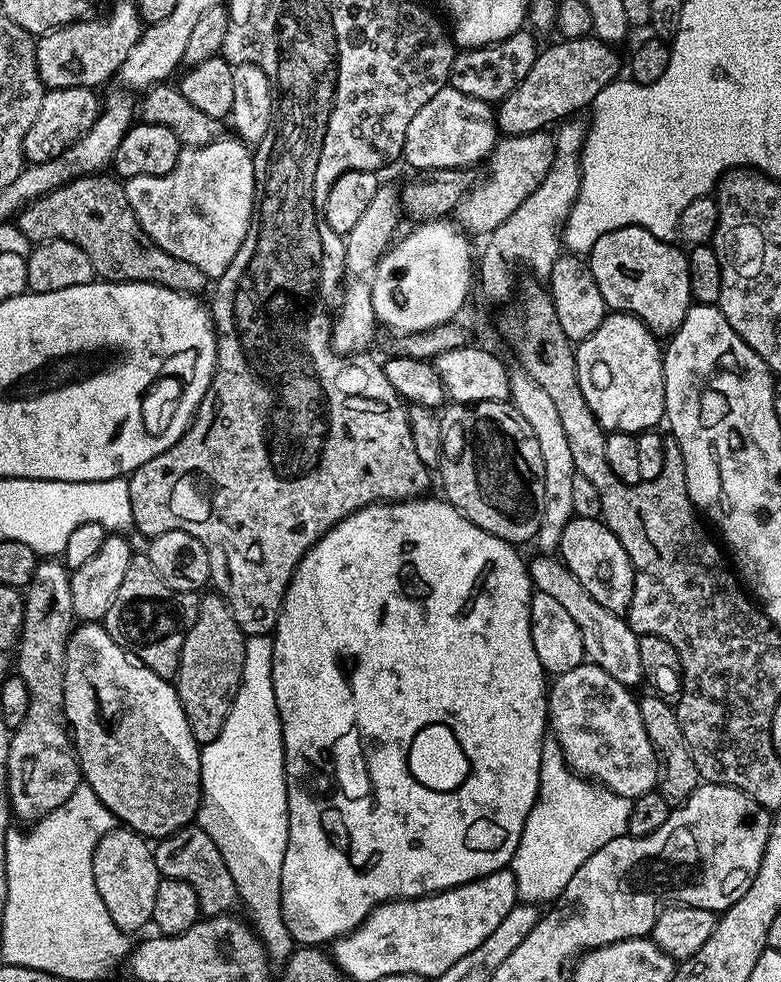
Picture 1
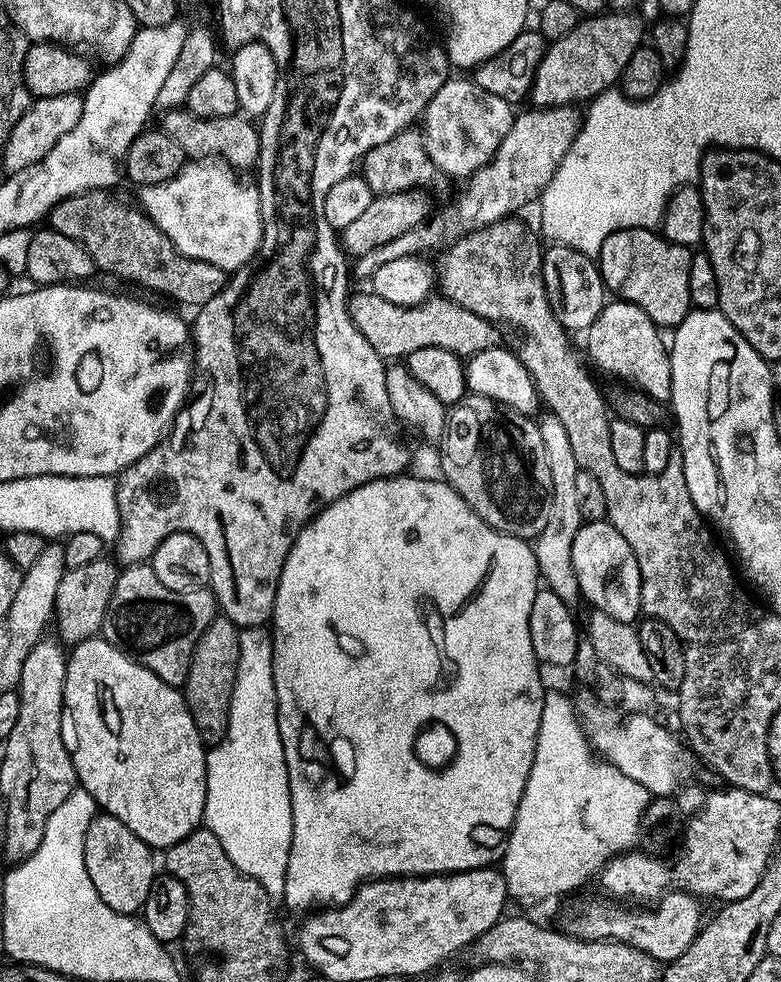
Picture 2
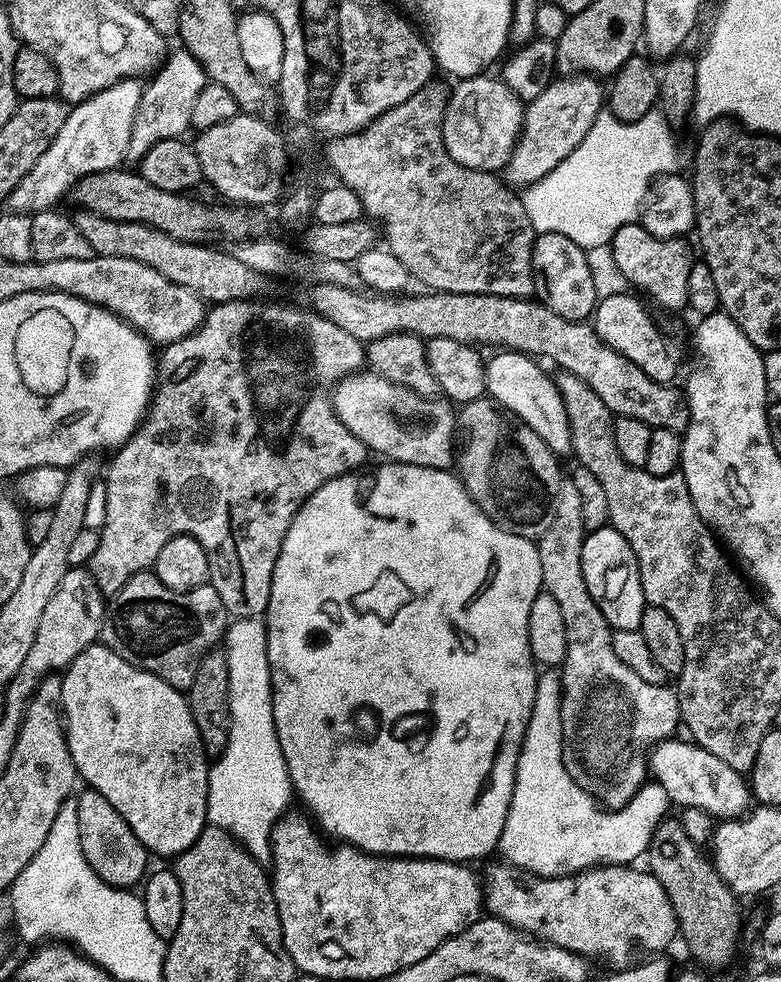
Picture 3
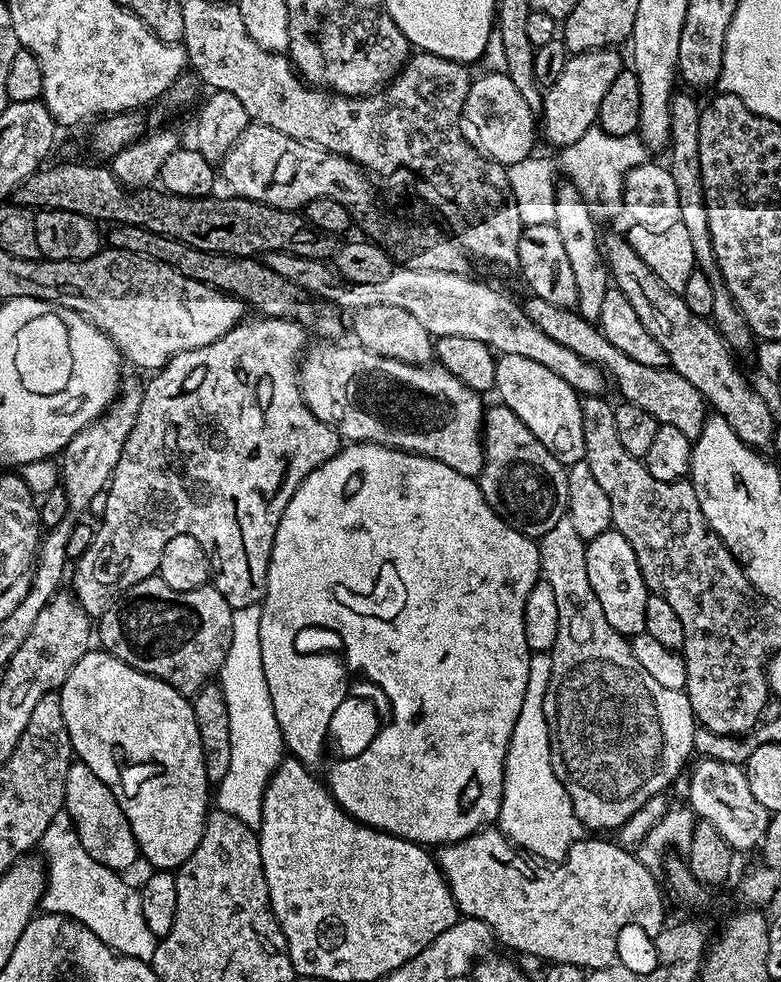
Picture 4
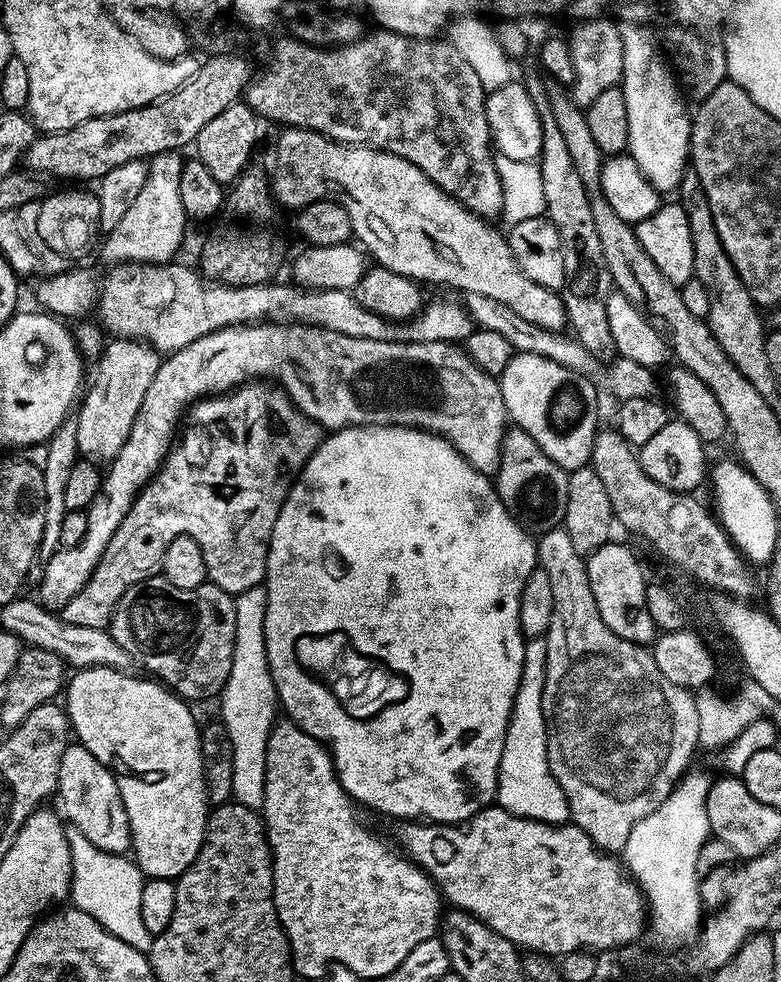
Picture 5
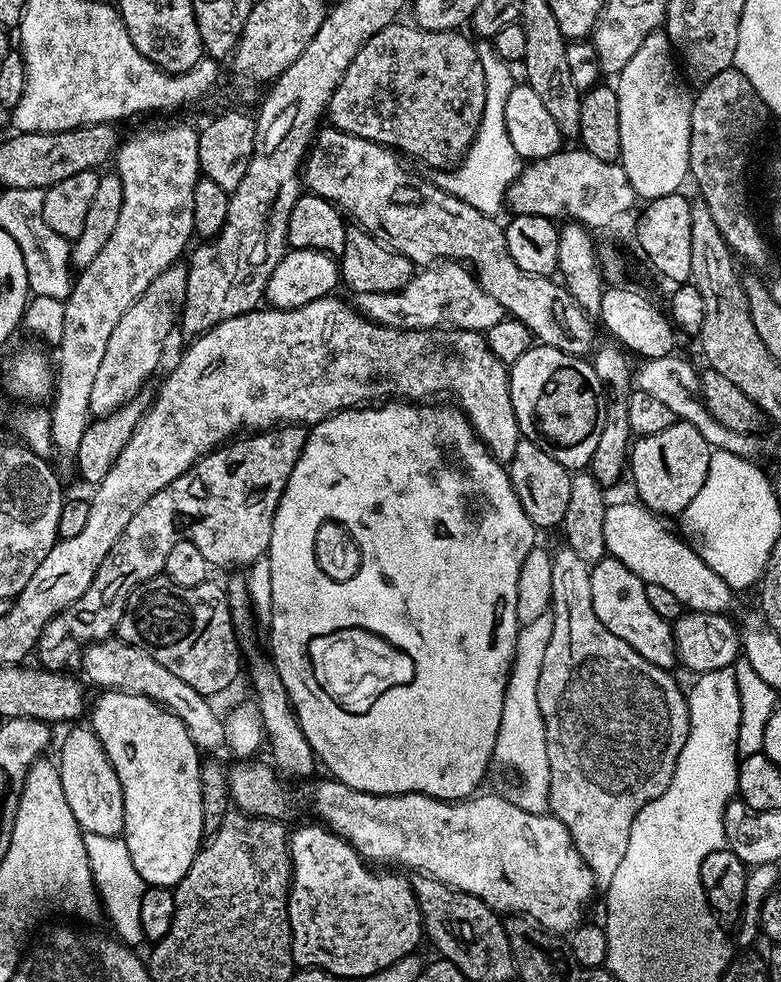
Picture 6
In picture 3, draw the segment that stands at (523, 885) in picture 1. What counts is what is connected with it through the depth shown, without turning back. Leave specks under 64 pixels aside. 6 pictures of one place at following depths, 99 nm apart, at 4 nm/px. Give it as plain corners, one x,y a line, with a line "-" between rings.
544,670
536,677
534,690
534,710
530,710
530,722
526,726
526,738
518,754
518,766
514,778
514,794
510,798
510,810
506,814
506,826
502,830
499,855
512,867
536,876
573,876
585,868
594,868
598,864
627,864
645,855
654,830
669,815
670,801
666,790
655,782
645,782
636,791
636,796
622,808
611,810
601,806
595,798
570,774
562,762
562,682
556,670

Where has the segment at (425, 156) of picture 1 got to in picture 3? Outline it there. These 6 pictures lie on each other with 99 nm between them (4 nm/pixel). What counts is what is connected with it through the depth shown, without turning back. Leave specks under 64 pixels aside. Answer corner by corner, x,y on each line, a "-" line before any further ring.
492,74
471,76
455,86
456,89
451,89
442,122
442,138
450,158
483,172
495,173
503,169
523,126
525,101
517,98
503,80

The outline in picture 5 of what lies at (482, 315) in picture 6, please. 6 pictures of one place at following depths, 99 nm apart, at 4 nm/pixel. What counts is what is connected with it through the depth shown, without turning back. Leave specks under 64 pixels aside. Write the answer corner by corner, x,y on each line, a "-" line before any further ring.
169,262
167,264
115,264
109,267
109,272
105,274
104,281
99,284
96,281
96,276
88,268
72,268
59,272
56,276
46,276
35,281
36,284
36,300
43,311
57,317
69,318
68,316
80,316
76,318
84,318
88,311
96,304
96,312
100,315
99,323
102,325
105,333
111,334
116,338
123,338
126,340
138,340
147,342
161,354
171,354
182,350
186,346
190,346
190,342
198,342
198,338
202,338
206,334
210,334
219,328
226,326
234,326
235,324
259,324
261,322
266,324
312,324
316,328
325,328
326,330
334,330
338,334
346,334
350,338
370,338
378,342
386,342
387,340
397,340
403,344
425,344
426,342
442,342
443,340
449,342
464,342
467,341
468,336
473,332
474,325
472,317
468,315
467,311
456,308
447,308
444,304
425,303
420,311
407,322
397,322
395,320
387,320
378,314
374,314
370,310
366,310
355,298
352,297
351,291
343,292
342,290
326,290
325,288
311,289
301,288
295,283
287,282
288,284
276,284
277,282
269,282
266,284
255,284
254,286
242,286
241,288
234,288
230,284
217,284
205,278
195,267
187,268
184,264
176,264
177,262

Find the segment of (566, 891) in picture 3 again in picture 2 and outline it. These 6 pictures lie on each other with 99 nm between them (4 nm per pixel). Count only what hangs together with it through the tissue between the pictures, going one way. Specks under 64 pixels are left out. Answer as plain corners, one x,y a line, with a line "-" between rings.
669,890
655,901
654,906
645,908
621,906
611,899
603,899
578,901
569,910
563,931
577,940
619,940
622,944
642,950
658,962
671,962
686,954
690,942
694,942
702,927
701,901
691,892

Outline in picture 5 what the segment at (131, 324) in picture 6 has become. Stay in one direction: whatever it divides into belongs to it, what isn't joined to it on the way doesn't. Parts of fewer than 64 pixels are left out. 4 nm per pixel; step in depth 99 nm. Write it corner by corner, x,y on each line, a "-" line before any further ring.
112,338
105,343
100,359
94,364
96,373
93,376
91,373
90,383
75,413
77,416
74,416
78,452
83,459
110,462
118,450
122,450
130,426
134,426
134,418
138,418
138,406
142,406
142,398
146,398
146,389
154,382
154,374
158,374
161,359
161,353
147,342

